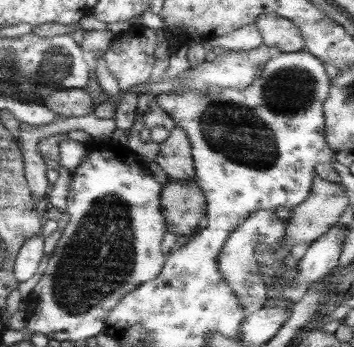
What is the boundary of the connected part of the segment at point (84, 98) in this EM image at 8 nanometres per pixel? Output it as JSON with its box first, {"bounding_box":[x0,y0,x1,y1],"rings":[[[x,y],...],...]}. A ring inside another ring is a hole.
{"bounding_box":[41,88,94,117],"rings":[[[84,88],[56,90],[47,94],[41,104],[62,117],[84,116],[94,110],[94,104]]]}

